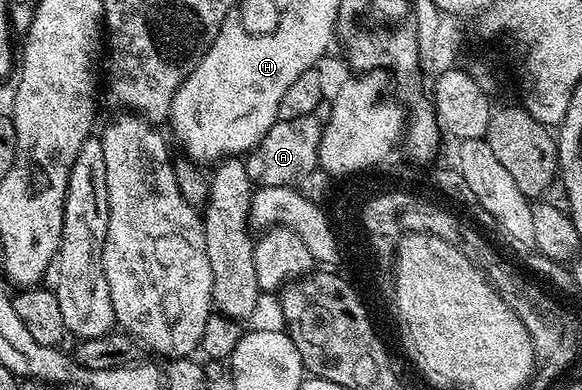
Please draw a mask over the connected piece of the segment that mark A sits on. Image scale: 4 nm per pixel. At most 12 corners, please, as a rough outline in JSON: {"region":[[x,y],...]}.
{"region":[[331,109],[277,119],[246,156],[256,188],[317,171]]}

